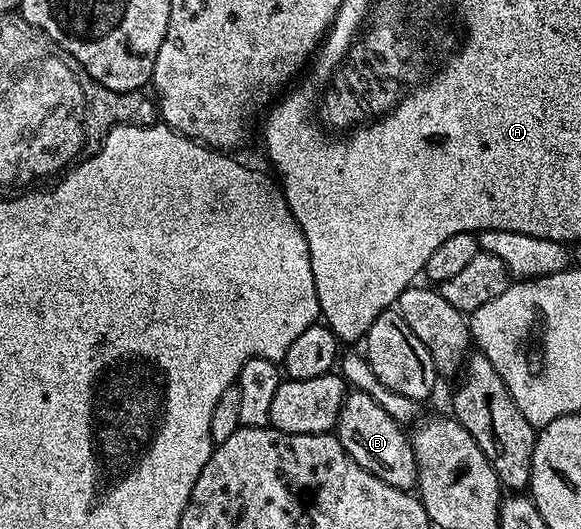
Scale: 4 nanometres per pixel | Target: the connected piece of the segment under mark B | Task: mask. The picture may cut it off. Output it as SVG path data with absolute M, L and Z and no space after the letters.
M352 389L345 394L334 434L342 449L346 449L362 469L374 473L374 477L386 481L386 485L406 492L416 487L416 458L409 432L366 392Z

